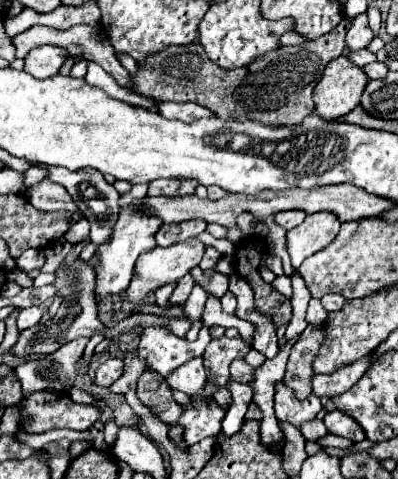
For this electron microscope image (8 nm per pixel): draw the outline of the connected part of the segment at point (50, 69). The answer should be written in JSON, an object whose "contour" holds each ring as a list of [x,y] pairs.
{"contour":[[[41,45],[25,57],[25,71],[35,79],[47,79],[51,75],[57,75],[67,59],[69,53],[65,49],[59,49],[55,45]]]}

